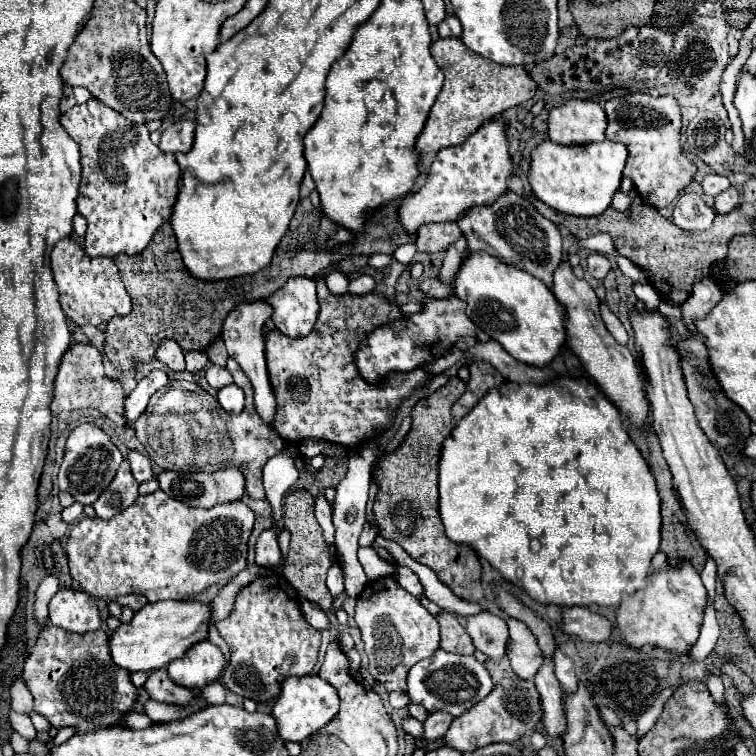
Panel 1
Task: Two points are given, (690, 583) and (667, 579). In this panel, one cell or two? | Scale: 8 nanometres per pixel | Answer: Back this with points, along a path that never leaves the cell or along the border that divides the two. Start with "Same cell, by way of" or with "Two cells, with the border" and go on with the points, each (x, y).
Same cell, by way of (680, 579)

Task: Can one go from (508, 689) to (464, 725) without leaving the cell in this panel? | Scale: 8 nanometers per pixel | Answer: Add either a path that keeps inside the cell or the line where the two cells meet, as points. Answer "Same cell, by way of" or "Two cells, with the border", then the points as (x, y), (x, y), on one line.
Same cell, by way of (476, 719)

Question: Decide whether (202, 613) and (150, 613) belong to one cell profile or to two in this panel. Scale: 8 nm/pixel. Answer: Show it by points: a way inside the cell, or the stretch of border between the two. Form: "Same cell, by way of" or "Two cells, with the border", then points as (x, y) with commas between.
Same cell, by way of (154, 611)

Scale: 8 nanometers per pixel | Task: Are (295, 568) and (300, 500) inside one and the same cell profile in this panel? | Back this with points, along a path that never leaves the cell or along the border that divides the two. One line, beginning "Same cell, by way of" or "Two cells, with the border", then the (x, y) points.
Same cell, by way of (303, 561)

